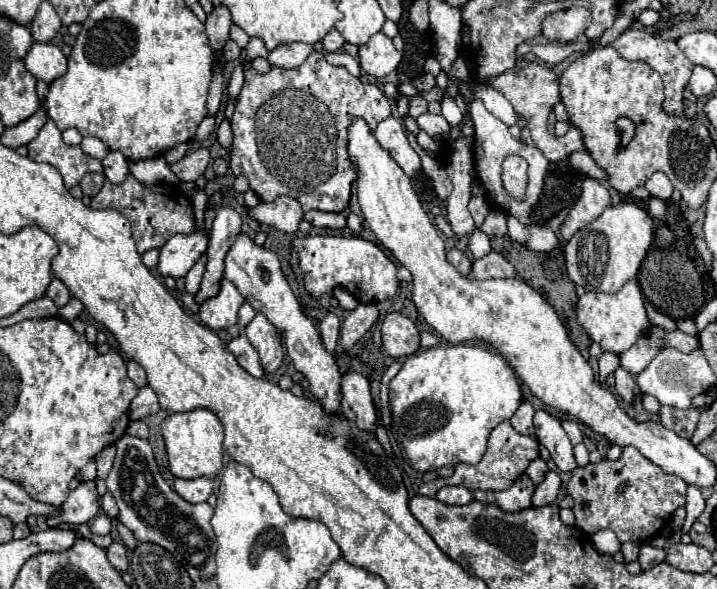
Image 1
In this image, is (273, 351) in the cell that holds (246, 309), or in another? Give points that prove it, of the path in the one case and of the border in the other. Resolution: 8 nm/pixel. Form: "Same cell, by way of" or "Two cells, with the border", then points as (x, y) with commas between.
Two cells, with the border (243, 333), (245, 327), (253, 320), (253, 317), (255, 317), (255, 315), (258, 312)

